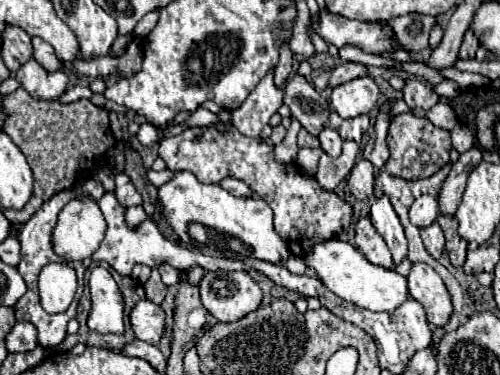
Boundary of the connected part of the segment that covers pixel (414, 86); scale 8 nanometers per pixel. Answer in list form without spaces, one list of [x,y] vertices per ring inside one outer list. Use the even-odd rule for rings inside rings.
[[[412,77],[406,79],[406,87],[402,93],[410,111],[428,111],[432,105],[440,101],[440,97],[432,91],[430,85],[424,85],[424,81]]]

